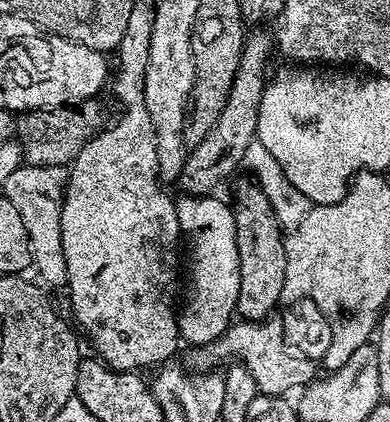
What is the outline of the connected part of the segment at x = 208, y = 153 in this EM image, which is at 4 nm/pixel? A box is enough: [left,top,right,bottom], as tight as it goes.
[177,27,273,197]

